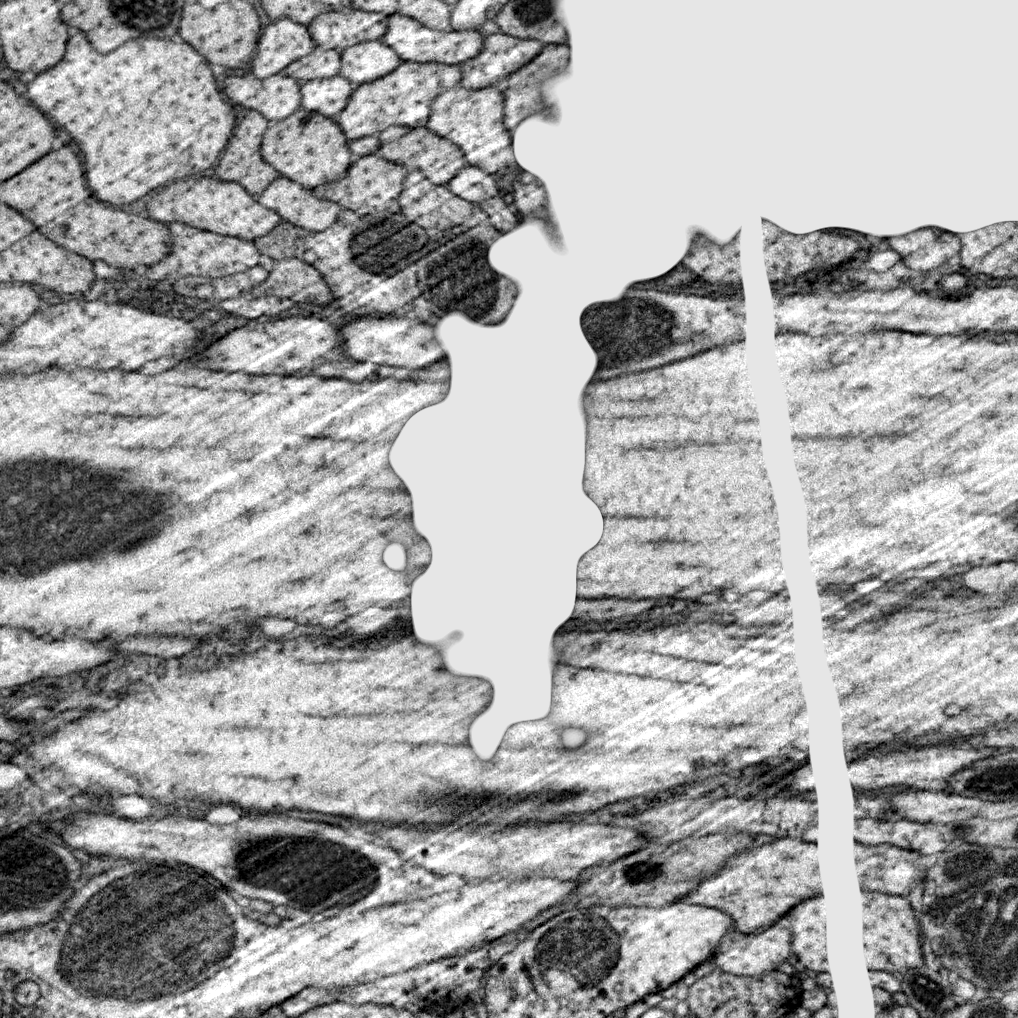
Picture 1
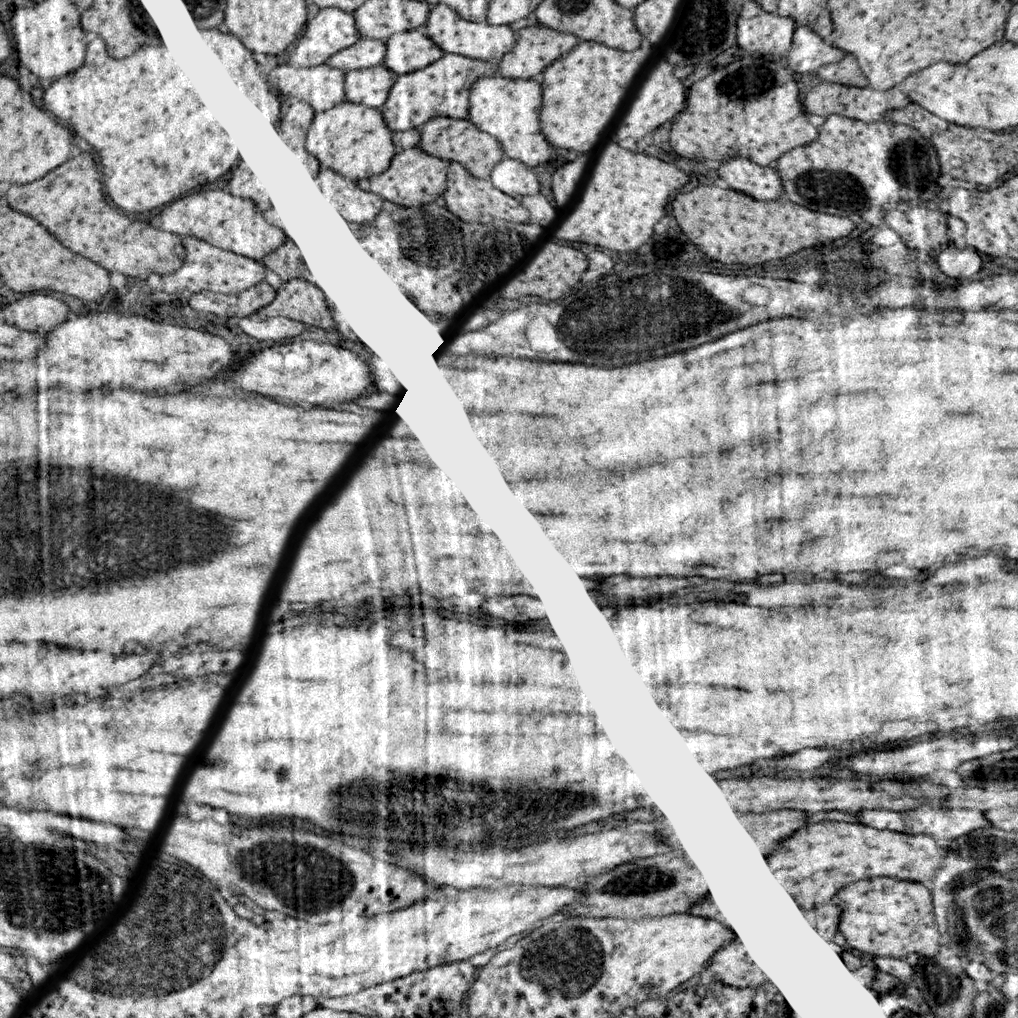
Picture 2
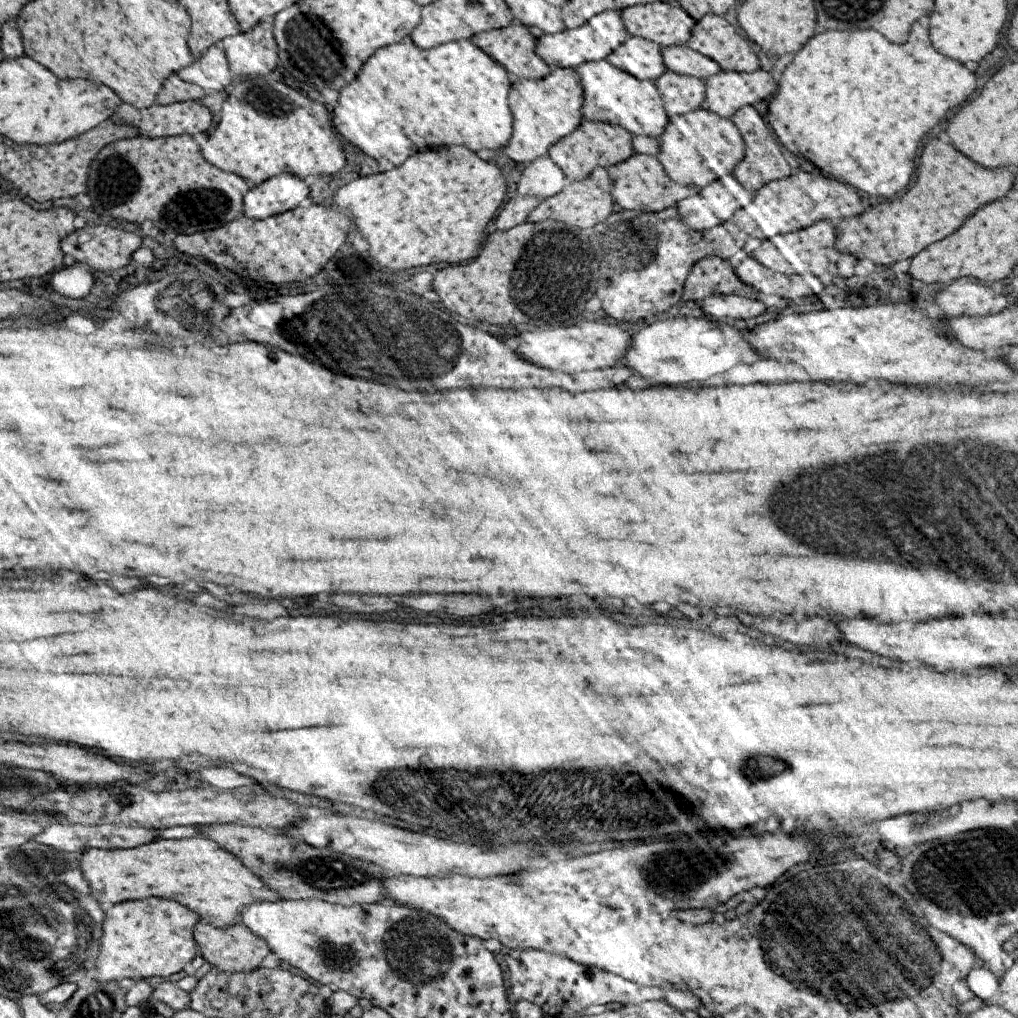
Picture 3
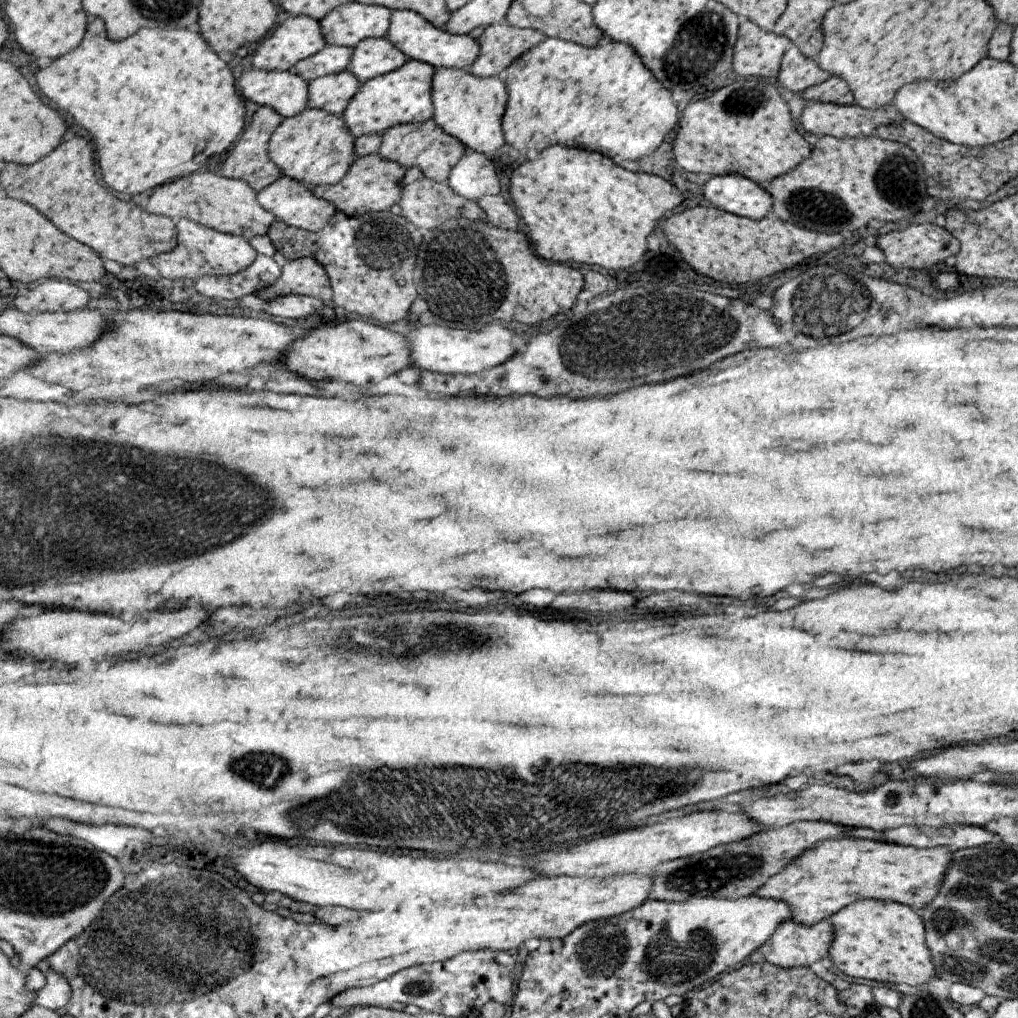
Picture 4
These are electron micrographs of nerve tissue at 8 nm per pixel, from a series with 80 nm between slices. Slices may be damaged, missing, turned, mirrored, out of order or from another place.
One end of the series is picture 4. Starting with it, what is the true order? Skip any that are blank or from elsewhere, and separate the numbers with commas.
4, 3, 2, 1

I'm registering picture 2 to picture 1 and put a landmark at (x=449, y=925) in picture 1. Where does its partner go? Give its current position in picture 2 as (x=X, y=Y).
(x=425, y=937)

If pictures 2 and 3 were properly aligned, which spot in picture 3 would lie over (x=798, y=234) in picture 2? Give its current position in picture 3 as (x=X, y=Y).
(x=225, y=254)

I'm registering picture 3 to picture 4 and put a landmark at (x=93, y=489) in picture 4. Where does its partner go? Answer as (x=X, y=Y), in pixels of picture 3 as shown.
(x=924, y=489)

